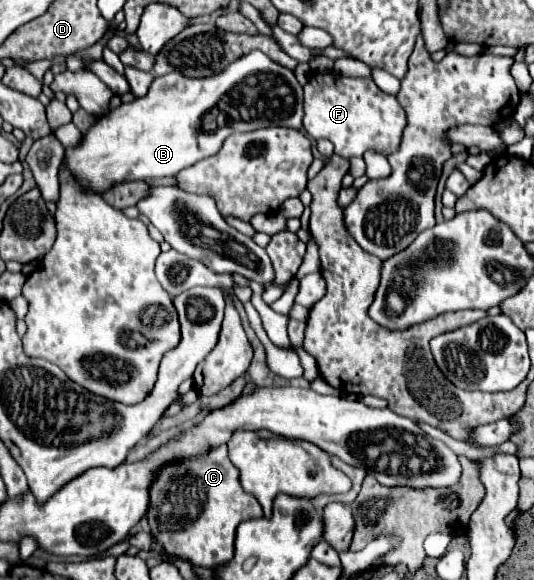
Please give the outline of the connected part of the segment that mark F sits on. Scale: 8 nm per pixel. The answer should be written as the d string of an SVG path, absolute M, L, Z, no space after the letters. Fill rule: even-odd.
M314 72L304 86L304 130L316 140L328 138L338 156L362 156L366 150L378 150L388 156L398 148L404 126L404 110L396 98L384 94L374 80L348 78L338 72Z

